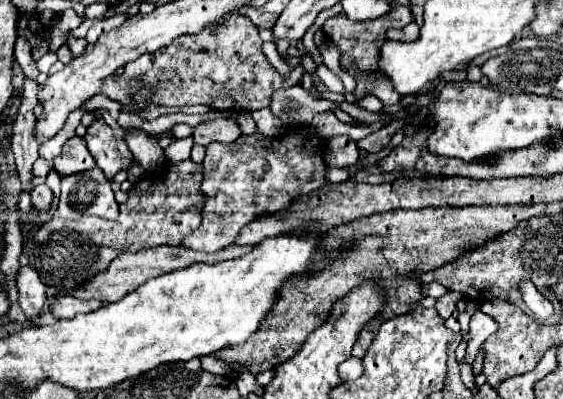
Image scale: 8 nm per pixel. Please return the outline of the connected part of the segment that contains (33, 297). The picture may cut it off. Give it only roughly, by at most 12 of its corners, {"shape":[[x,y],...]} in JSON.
{"shape":[[20,267],[18,291],[26,319],[44,315],[38,271]]}

